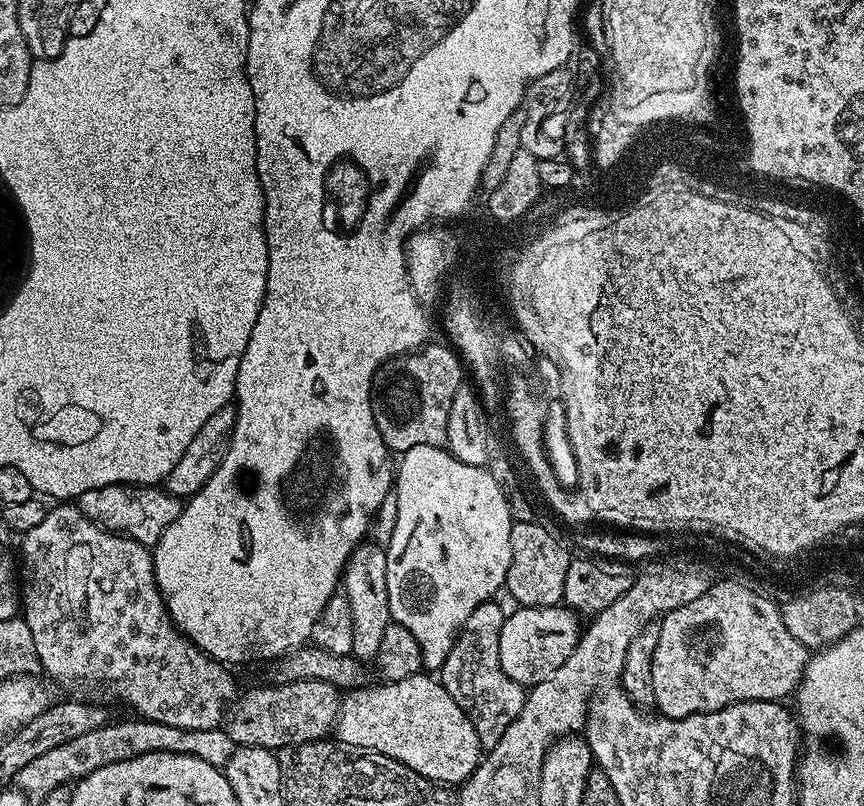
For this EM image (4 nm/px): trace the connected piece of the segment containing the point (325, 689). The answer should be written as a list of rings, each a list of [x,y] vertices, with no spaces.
[[[290,680],[273,683],[273,688],[254,688],[231,705],[222,725],[225,732],[232,739],[233,745],[246,748],[270,748],[281,750],[292,744],[310,743],[323,740],[336,727],[336,720],[340,716],[341,689],[330,682],[321,680]]]

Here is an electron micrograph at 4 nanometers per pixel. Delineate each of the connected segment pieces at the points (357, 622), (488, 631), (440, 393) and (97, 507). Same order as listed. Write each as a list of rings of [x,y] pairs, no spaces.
[[[361,542],[350,554],[342,577],[342,595],[349,600],[353,612],[353,648],[351,655],[362,662],[375,661],[380,655],[382,634],[388,624],[393,623],[390,614],[390,598],[386,594],[386,551],[375,542]]]
[[[490,599],[478,606],[470,618],[466,618],[446,662],[438,669],[440,683],[470,718],[480,739],[480,747],[484,750],[491,750],[500,741],[502,734],[506,734],[506,726],[510,726],[518,714],[522,714],[526,697],[525,685],[514,682],[514,678],[510,678],[502,668],[500,635],[506,612],[496,603],[495,599]]]
[[[425,343],[423,348],[388,360],[372,379],[374,422],[389,453],[403,454],[414,446],[447,445],[447,424],[455,391],[466,376],[460,357],[447,343]]]
[[[111,484],[86,490],[78,498],[78,507],[108,532],[128,536],[139,544],[155,546],[166,526],[178,518],[182,507],[179,496],[172,496],[163,487],[142,484]]]

